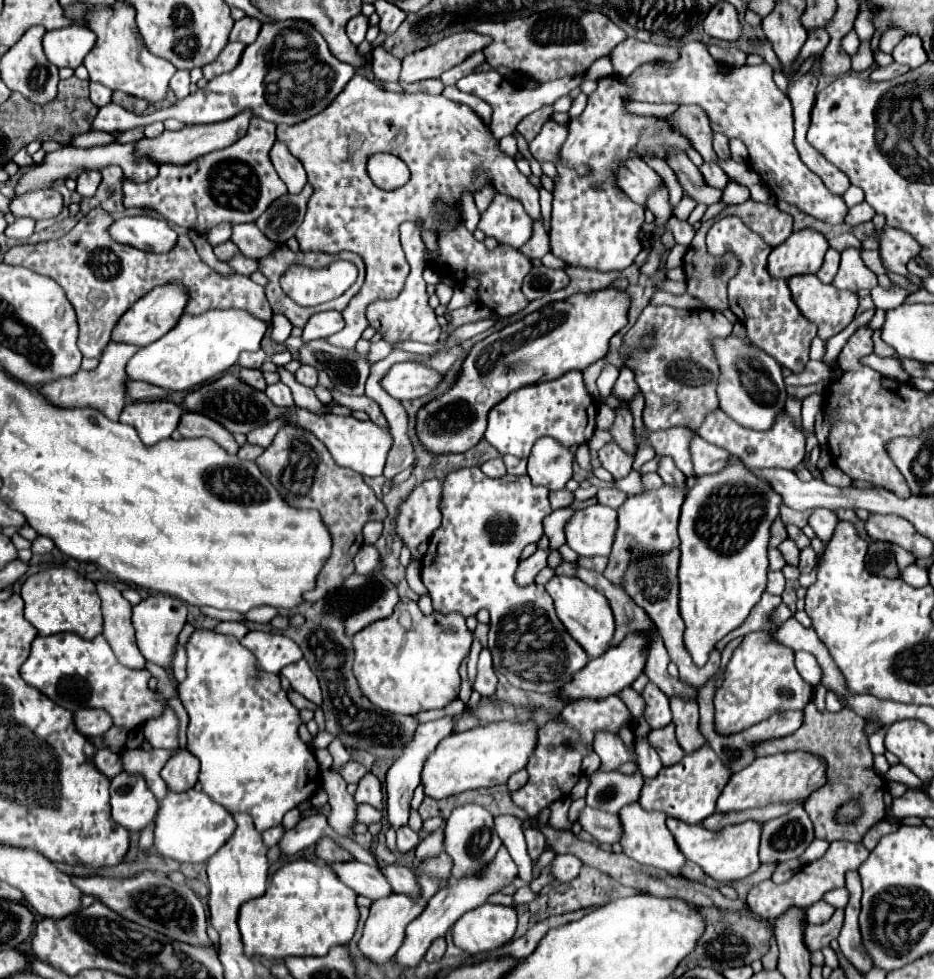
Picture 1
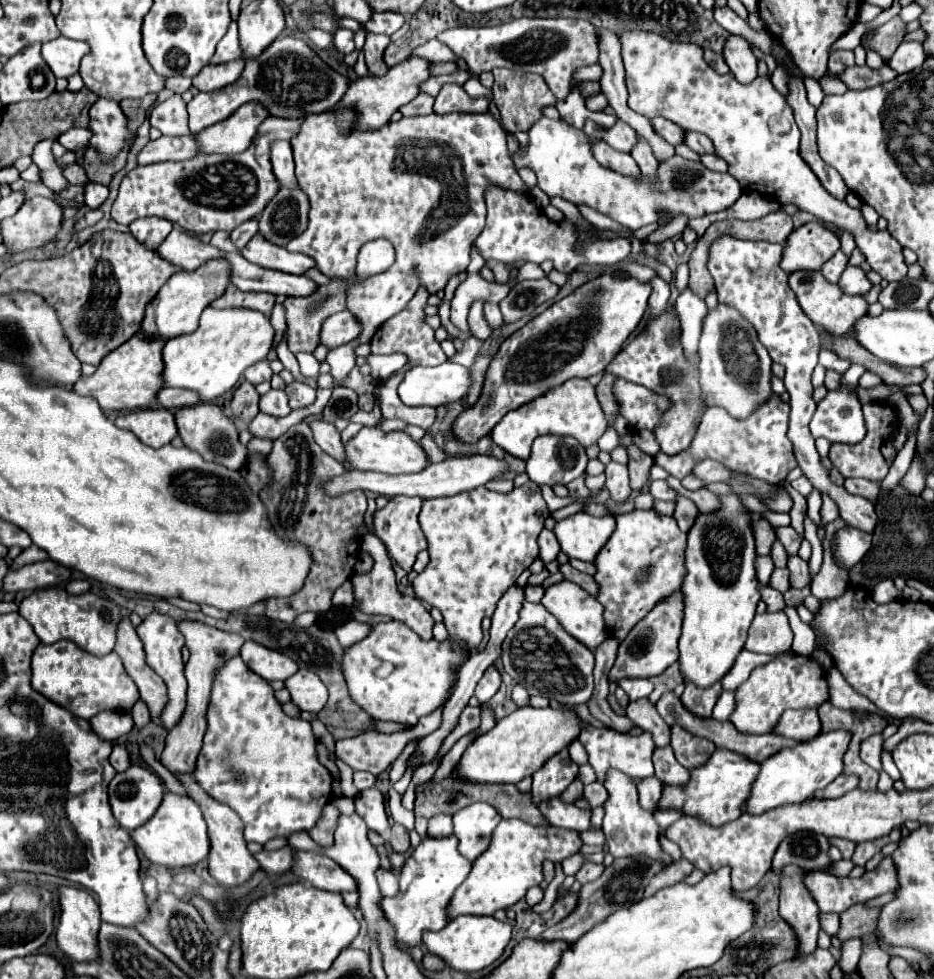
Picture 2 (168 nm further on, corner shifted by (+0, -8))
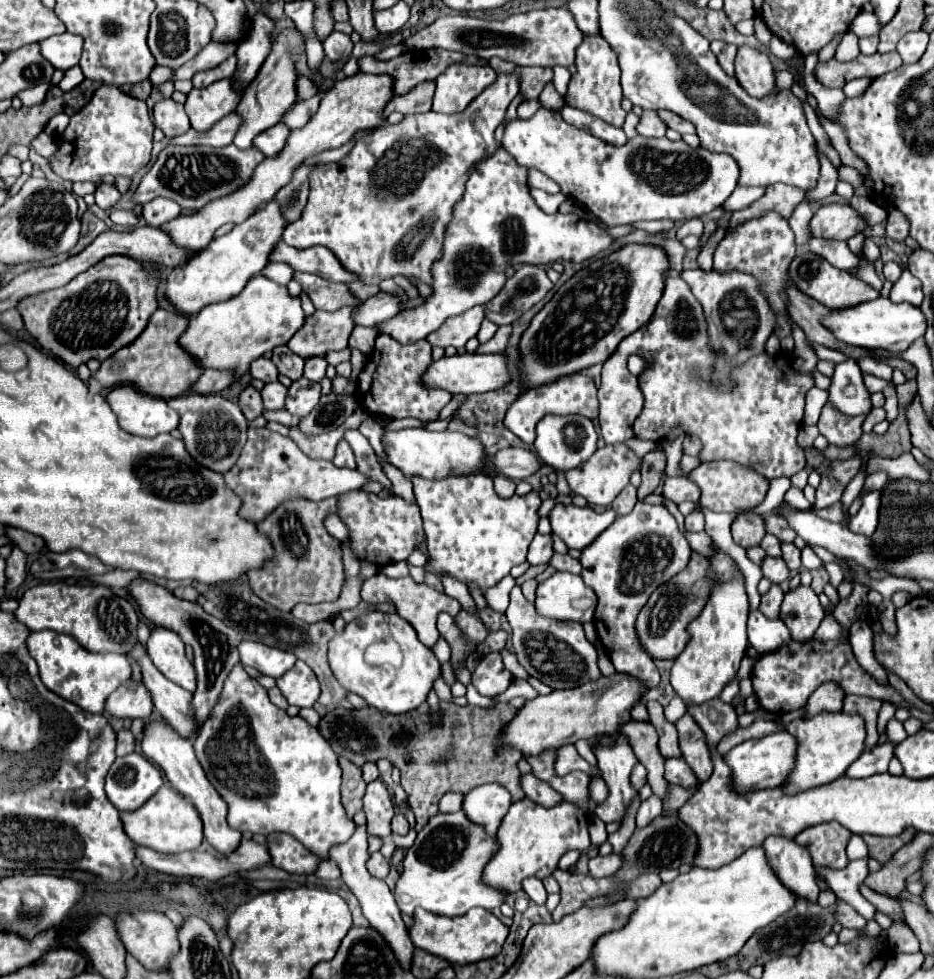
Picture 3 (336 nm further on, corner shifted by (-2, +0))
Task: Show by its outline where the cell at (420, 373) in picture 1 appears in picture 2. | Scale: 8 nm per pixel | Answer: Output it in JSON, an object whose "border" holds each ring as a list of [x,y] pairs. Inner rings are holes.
{"border":[[[445,361],[437,367],[413,367],[399,383],[399,397],[409,407],[437,407],[467,395],[471,385],[469,371]]]}

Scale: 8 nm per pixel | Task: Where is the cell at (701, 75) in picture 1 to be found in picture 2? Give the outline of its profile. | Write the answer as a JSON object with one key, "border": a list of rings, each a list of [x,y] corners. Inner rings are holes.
{"border":[[[629,31],[621,35],[623,47],[623,63],[627,71],[627,89],[629,89],[629,107],[649,119],[665,117],[687,131],[705,133],[721,159],[729,163],[729,173],[739,181],[745,191],[757,191],[767,195],[781,205],[795,205],[801,211],[815,215],[819,221],[833,225],[841,231],[849,231],[855,237],[857,247],[867,257],[867,263],[875,273],[879,273],[885,281],[901,281],[907,276],[908,267],[903,256],[901,245],[889,235],[889,231],[871,231],[867,229],[865,219],[861,217],[859,209],[849,207],[845,201],[839,201],[819,185],[819,179],[811,171],[811,167],[799,157],[799,127],[795,125],[791,107],[787,105],[785,97],[773,87],[769,77],[755,77],[751,85],[743,85],[727,75],[717,75],[703,59],[703,49],[693,43],[673,43],[653,33],[643,31]]]}

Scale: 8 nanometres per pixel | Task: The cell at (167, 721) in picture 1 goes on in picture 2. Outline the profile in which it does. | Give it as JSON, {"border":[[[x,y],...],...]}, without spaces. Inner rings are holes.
{"border":[[[151,613],[147,615],[141,625],[137,627],[137,635],[143,643],[143,651],[145,651],[145,657],[147,657],[147,665],[165,681],[167,685],[167,695],[169,695],[169,701],[161,713],[161,727],[171,731],[177,723],[179,723],[179,717],[183,715],[183,709],[185,709],[185,693],[187,693],[187,681],[185,681],[185,675],[183,675],[183,659],[181,659],[181,649],[185,645],[185,639],[181,637],[179,633],[179,627],[177,627],[177,621],[169,615],[163,615],[163,613]]]}

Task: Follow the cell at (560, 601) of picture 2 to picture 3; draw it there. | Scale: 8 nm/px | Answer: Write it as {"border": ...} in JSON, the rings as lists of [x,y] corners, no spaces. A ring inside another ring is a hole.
{"border":[[[553,573],[537,585],[535,609],[539,615],[557,621],[593,621],[597,597],[579,575]]]}

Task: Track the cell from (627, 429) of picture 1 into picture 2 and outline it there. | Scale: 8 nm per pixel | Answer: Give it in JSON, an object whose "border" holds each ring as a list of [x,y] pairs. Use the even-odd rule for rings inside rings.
{"border":[[[633,443],[627,447],[627,455],[629,455],[627,467],[629,467],[629,477],[631,477],[631,487],[633,487],[633,491],[641,491],[649,483],[647,475],[653,465],[653,457],[643,453],[641,449],[637,449],[637,445],[633,445]]]}

